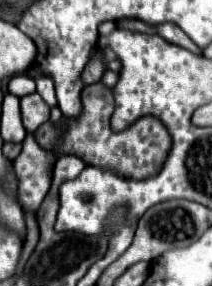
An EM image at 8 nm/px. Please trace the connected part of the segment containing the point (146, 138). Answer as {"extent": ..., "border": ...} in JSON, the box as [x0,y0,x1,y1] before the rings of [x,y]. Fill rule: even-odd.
{"extent":[35,82,171,180],"border":[[[101,82],[97,84],[89,84],[83,88],[81,92],[81,102],[83,102],[83,110],[79,116],[75,118],[67,118],[67,116],[61,116],[59,122],[45,122],[41,124],[37,130],[35,130],[35,140],[41,148],[49,150],[55,154],[55,158],[61,158],[61,156],[67,156],[67,154],[74,154],[83,159],[85,164],[91,164],[91,166],[99,166],[99,168],[107,168],[107,170],[113,170],[117,172],[119,176],[125,176],[125,178],[131,178],[131,180],[143,180],[143,178],[149,178],[149,176],[155,176],[155,172],[159,172],[165,164],[165,158],[167,158],[167,152],[171,150],[171,136],[169,136],[169,130],[165,128],[165,124],[161,122],[157,117],[147,115],[141,117],[134,122],[127,130],[123,132],[113,132],[111,128],[111,114],[113,114],[113,94],[107,86],[103,86]]]}

